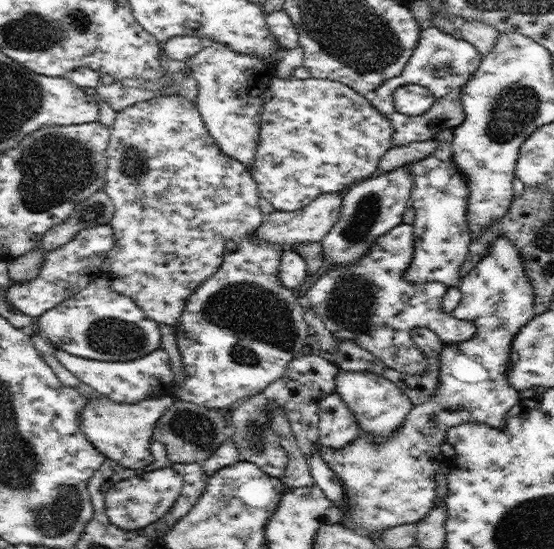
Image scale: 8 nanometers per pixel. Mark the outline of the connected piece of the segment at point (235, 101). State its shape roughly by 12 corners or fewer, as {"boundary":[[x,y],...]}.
{"boundary":[[214,43],[188,61],[220,149],[250,169],[275,68]]}

